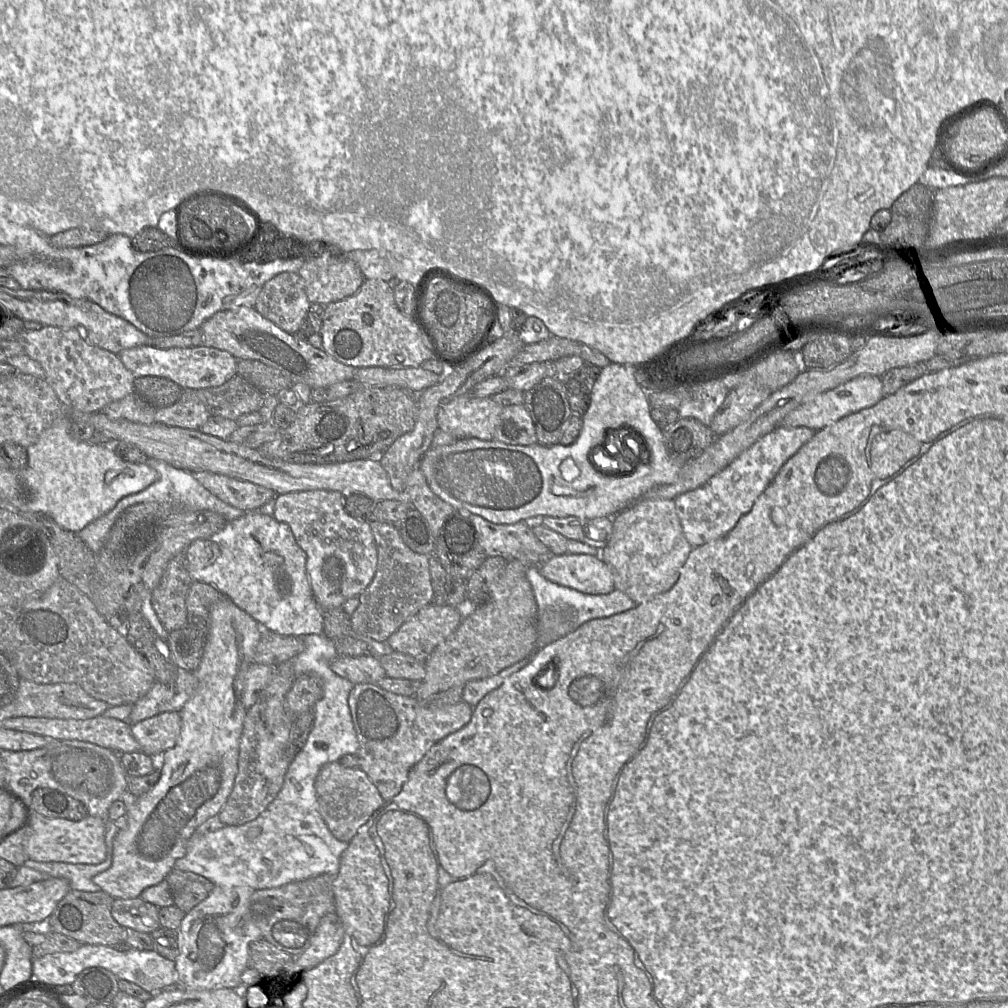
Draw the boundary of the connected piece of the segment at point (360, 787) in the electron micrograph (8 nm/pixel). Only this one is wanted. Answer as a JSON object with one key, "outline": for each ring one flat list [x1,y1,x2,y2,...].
{"outline":[[339,761,327,763,320,769,315,780,315,790,325,823,331,833,344,842,351,841,359,828,386,803,378,788,360,767,346,767]]}

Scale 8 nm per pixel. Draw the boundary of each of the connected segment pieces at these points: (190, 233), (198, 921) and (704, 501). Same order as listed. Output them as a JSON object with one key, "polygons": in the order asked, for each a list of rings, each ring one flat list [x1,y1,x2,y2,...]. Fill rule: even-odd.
{"polygons":[[[204,192,178,207,180,246,198,254,231,254,253,241,261,229,258,217,238,200,224,194]],[[215,885,205,900,186,913,179,928,180,953,175,960,177,988,185,990,244,989,241,974,249,966,249,945,262,938,260,929,251,917,250,899,254,891,255,889,249,886]],[[780,425,743,451,704,485,677,496,674,500,676,513,691,546,698,547,727,535,739,519,751,510,785,462,807,443,815,432,805,426]]]}

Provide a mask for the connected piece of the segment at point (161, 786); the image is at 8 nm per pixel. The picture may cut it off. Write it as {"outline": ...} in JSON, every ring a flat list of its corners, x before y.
{"outline":[[225,595,224,598,215,602,210,607,210,627,208,633,206,634,204,652,199,667,196,671,194,671,198,679,198,687,196,692,185,703,184,707,179,713,181,717,181,731,178,741,173,748,168,749,163,753,163,765,160,770,160,779,157,784,150,791,142,795,129,798,126,815,120,823,120,828,118,829,118,832,113,842,112,864,110,868,93,877,93,882,98,885,102,891,108,893,114,899,138,898,145,889,157,885,161,881,165,880,167,875,174,868,176,860,186,855,187,845,190,839,193,837,194,833,196,832,197,828,204,822,206,822,209,818,217,816,226,804,228,797,233,790,235,778,238,771,240,738,243,731,244,719,247,713,247,709,243,706,241,702,244,676,248,667,252,663,255,663,253,661,253,657,256,646,261,639,263,628,265,627,262,624,254,620,247,612,235,605,233,601]]}

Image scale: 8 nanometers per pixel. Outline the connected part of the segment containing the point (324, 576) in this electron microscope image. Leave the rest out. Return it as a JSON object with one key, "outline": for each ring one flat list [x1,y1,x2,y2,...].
{"outline":[[311,490,276,495,273,517,289,525,297,544,306,553,306,572,320,609,342,607,348,599,359,596,373,580,377,548,370,522,351,517,344,508,344,495,340,492]]}

